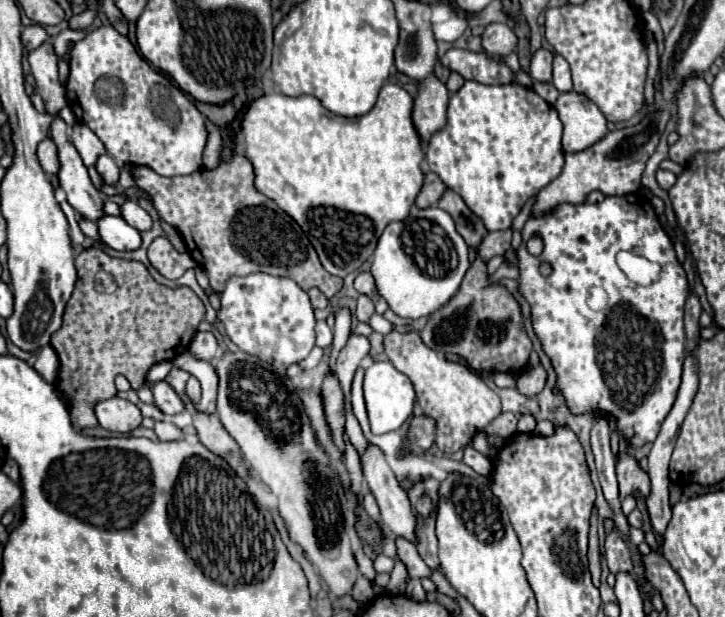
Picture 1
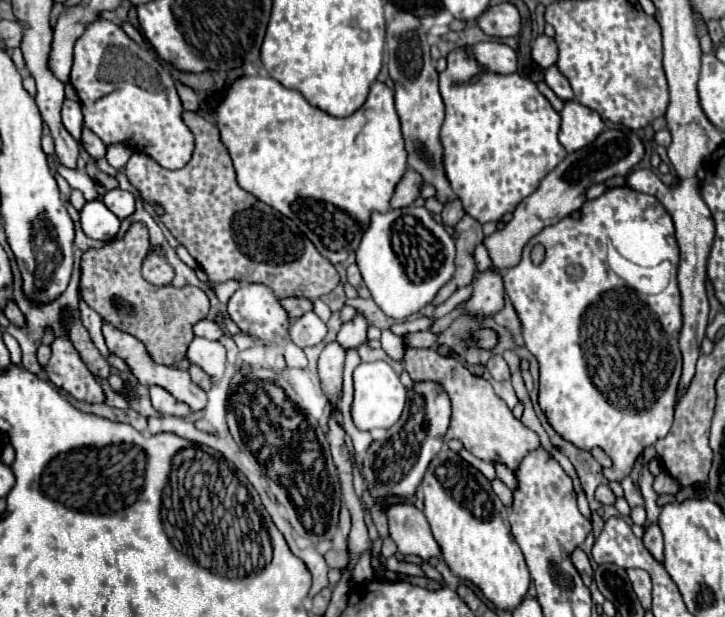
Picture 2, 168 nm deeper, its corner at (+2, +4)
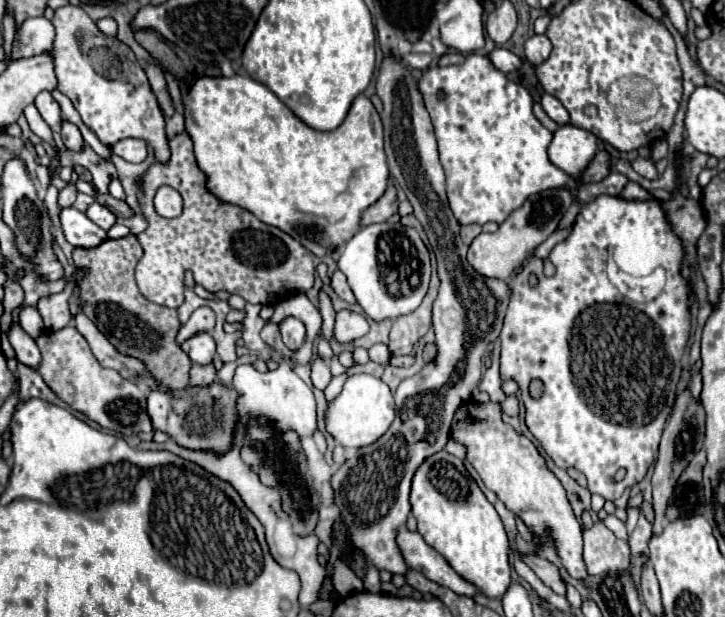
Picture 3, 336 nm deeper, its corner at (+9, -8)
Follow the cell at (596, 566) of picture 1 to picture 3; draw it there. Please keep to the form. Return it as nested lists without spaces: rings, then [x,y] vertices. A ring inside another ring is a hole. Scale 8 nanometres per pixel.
[[[524,556],[524,562],[536,572],[536,576],[538,576],[546,586],[550,586],[556,594],[566,596],[566,582],[562,580],[560,570],[558,570],[552,562],[548,562],[548,560],[540,558],[540,556]]]

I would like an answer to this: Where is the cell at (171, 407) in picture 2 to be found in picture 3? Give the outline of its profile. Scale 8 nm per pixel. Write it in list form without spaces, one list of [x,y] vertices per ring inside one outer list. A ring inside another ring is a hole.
[[[210,384],[208,388],[194,388],[194,396],[178,396],[162,390],[152,390],[148,394],[148,414],[156,430],[170,434],[180,446],[186,448],[208,448],[214,452],[226,452],[230,448],[230,432],[232,422],[236,418],[234,400],[230,388],[220,384]],[[194,412],[194,422],[190,414]]]

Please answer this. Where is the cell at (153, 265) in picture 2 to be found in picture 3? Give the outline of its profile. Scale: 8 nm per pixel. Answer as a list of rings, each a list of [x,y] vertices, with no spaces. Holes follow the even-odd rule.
[[[188,132],[176,134],[170,140],[172,158],[168,164],[152,164],[140,180],[138,204],[148,228],[138,234],[144,256],[136,266],[136,284],[140,294],[169,308],[184,302],[184,273],[192,270],[196,284],[216,294],[226,290],[242,296],[250,304],[276,304],[290,294],[306,292],[314,286],[312,254],[286,232],[260,222],[252,212],[222,202],[206,186],[206,174],[194,158],[194,144]],[[160,186],[172,186],[184,200],[184,210],[178,218],[162,218],[154,210],[154,194]]]

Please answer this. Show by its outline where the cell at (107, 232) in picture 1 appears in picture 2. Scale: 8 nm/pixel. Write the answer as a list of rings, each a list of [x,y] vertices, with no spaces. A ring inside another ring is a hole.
[[[99,200],[85,202],[85,206],[79,210],[79,218],[81,218],[83,232],[89,238],[101,240],[101,242],[113,240],[121,226],[119,218]]]

